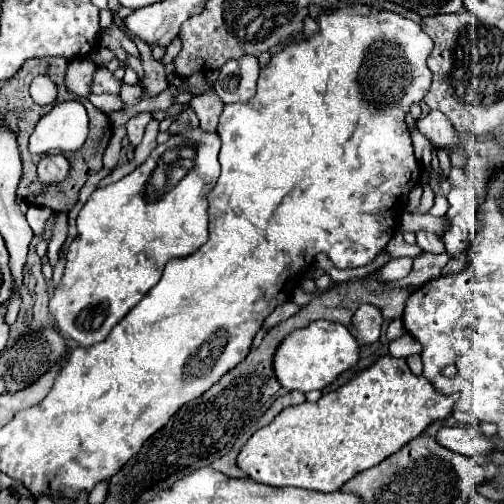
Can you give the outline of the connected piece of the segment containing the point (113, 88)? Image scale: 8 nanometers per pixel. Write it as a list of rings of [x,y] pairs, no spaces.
[[[98,67],[90,85],[90,93],[120,93],[120,81],[106,67]]]

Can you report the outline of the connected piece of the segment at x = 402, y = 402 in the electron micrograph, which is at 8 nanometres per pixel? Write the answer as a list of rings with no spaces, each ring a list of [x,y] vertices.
[[[392,355],[378,357],[370,367],[356,373],[342,387],[324,393],[316,403],[300,403],[286,407],[274,417],[274,421],[258,429],[238,455],[238,467],[246,471],[254,481],[272,487],[294,485],[312,491],[338,491],[346,481],[358,473],[382,463],[386,457],[402,449],[406,443],[416,439],[426,431],[426,427],[438,419],[446,419],[460,395],[440,393],[424,375],[414,375],[406,359],[396,359]]]

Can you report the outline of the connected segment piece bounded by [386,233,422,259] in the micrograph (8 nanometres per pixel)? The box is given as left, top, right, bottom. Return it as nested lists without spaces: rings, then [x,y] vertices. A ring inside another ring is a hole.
[[[396,233],[396,235],[392,237],[392,241],[388,243],[386,251],[390,253],[392,259],[396,259],[396,257],[414,257],[416,253],[422,253],[418,245],[408,245],[408,243],[402,239],[402,233]]]

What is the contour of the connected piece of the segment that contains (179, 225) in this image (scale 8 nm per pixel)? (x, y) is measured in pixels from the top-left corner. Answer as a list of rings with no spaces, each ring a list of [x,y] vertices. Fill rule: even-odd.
[[[186,129],[180,135],[172,137],[168,143],[158,145],[146,163],[140,165],[140,169],[134,169],[130,175],[122,177],[120,181],[96,189],[90,199],[84,203],[76,217],[78,237],[68,247],[68,261],[64,269],[64,277],[60,285],[54,289],[54,295],[50,299],[50,311],[56,319],[56,325],[62,333],[66,333],[76,345],[90,347],[94,343],[100,343],[108,337],[110,329],[156,285],[162,277],[162,269],[170,259],[176,257],[188,257],[194,253],[200,245],[208,239],[208,195],[212,187],[216,185],[216,179],[220,175],[220,163],[218,163],[218,151],[220,151],[220,137],[216,133],[206,133],[202,129]],[[174,147],[192,147],[196,151],[194,167],[184,175],[184,179],[170,189],[162,199],[156,199],[152,203],[146,201],[146,183],[152,175],[152,171],[158,165],[158,159]]]

